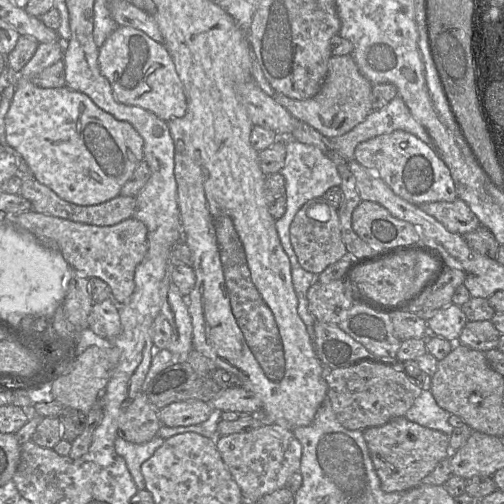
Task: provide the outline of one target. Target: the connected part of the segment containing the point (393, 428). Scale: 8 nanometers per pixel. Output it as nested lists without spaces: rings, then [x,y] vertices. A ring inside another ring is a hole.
[[[405,417],[395,418],[382,426],[367,428],[363,430],[363,436],[381,488],[386,493],[406,492],[419,486],[437,464],[451,454],[448,435]]]

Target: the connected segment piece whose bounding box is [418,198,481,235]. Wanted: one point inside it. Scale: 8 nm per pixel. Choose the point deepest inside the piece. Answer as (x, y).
(456, 216)

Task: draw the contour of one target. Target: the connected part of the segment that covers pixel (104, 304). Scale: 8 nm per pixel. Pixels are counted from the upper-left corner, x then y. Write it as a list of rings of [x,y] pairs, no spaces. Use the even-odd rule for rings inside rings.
[[[112,299],[93,303],[88,327],[99,337],[113,341],[121,332],[119,309]]]

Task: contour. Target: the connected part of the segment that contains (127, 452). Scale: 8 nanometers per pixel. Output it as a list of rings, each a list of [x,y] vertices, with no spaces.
[[[156,435],[143,444],[135,444],[118,436],[114,441],[114,448],[126,462],[126,466],[136,484],[137,490],[144,490],[145,480],[141,472],[141,465],[150,458],[163,443],[164,439]]]

